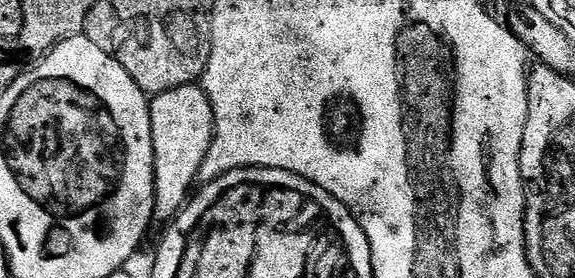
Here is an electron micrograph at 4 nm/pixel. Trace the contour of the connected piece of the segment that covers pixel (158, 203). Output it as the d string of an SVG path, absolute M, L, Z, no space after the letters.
M195 83L152 97L149 113L153 139L153 214L158 221L169 222L185 206L194 187L193 179L196 181L200 177L207 150L213 141L213 111L204 87Z

